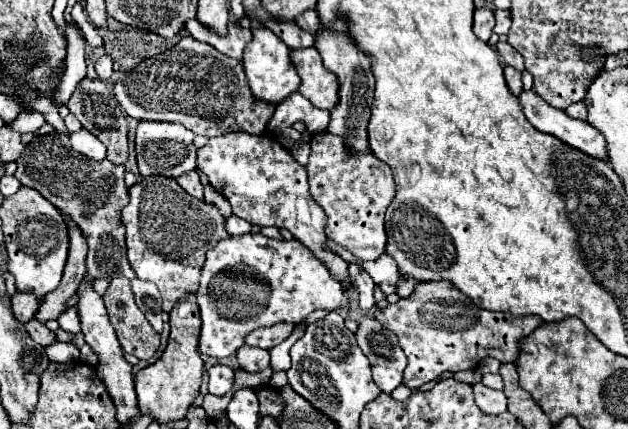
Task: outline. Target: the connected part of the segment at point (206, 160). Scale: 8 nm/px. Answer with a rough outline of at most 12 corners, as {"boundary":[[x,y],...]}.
{"boundary":[[244,131],[198,149],[198,169],[234,215],[286,227],[344,291],[326,213],[276,139]]}

